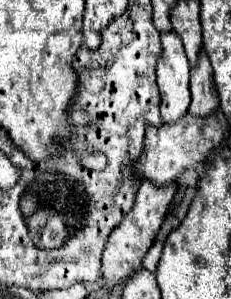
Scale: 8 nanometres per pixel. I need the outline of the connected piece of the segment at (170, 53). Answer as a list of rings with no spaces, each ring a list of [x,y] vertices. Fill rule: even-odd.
[[[164,32],[162,46],[164,56],[162,60],[158,60],[156,68],[156,80],[162,98],[160,116],[166,124],[172,124],[184,118],[190,106],[190,90],[188,90],[190,66],[182,40],[178,38],[176,32]]]

